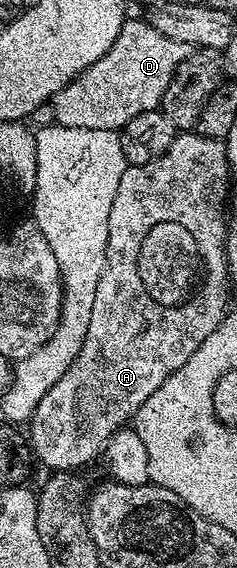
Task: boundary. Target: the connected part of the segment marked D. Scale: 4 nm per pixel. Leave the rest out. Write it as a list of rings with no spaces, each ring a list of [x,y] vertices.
[[[127,19],[108,54],[92,62],[92,66],[85,68],[77,78],[68,82],[54,95],[53,123],[80,130],[120,130],[128,122],[132,122],[136,114],[153,112],[161,105],[164,90],[168,90],[168,82],[172,82],[175,70],[180,66],[180,62],[190,57],[191,51],[189,44],[172,42],[172,38],[164,38],[164,34],[160,34],[160,30],[153,28],[145,19]]]

